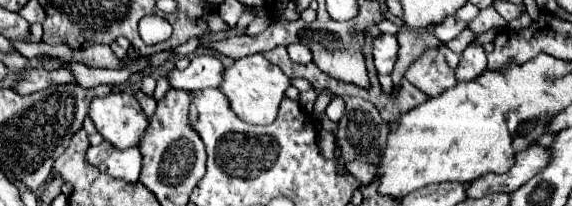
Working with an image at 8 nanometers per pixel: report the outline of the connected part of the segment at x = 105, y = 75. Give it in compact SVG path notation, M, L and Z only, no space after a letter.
M143 57L143 61L139 61L137 65L133 67L127 67L127 69L121 69L121 71L113 71L113 69L95 69L95 67L89 67L89 65L83 65L83 63L71 63L71 73L75 75L75 79L79 81L79 85L83 85L85 89L91 89L91 87L97 87L97 85L121 85L129 79L131 73L139 71L147 67L147 59Z

